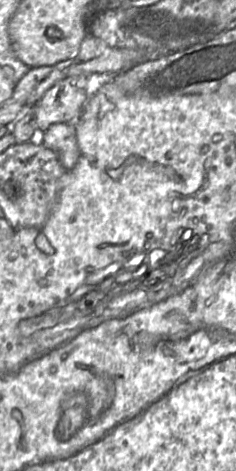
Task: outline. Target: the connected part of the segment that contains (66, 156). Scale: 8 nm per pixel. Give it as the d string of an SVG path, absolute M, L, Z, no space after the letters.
M73 122L51 125L41 134L41 143L53 150L67 171L76 165L80 156L76 128Z

